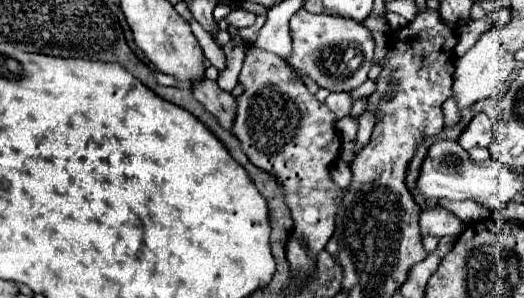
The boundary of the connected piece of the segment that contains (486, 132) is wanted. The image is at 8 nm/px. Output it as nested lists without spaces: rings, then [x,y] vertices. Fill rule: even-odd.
[[[475,114],[473,120],[467,124],[467,128],[461,132],[457,142],[465,150],[471,150],[471,148],[477,148],[477,146],[479,148],[489,148],[491,138],[493,138],[491,120],[487,118],[487,114]]]

